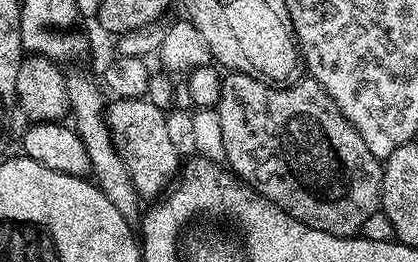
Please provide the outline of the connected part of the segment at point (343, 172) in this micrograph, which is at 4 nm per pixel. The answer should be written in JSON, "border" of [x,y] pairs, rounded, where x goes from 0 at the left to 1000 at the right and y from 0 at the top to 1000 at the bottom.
{"border":[[[560,271],[531,305],[517,420],[526,447],[526,508],[536,523],[536,607],[548,649],[605,729],[679,798],[689,828],[746,874],[833,912],[854,901],[871,844],[909,802],[916,611],[880,569],[871,523],[852,508],[833,447],[813,431],[804,385],[794,385],[758,302],[722,294],[691,324],[658,324],[610,282]]]}

